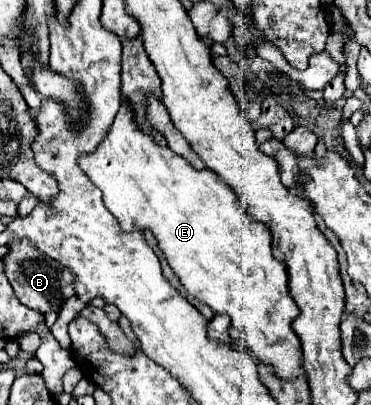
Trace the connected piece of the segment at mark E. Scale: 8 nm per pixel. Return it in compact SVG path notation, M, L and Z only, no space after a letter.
M125 97L121 99L121 109L105 139L95 151L83 153L77 161L93 185L101 189L105 207L119 219L123 231L139 229L155 235L159 251L191 297L209 305L215 313L227 313L231 325L243 331L249 351L261 363L271 365L279 377L291 379L303 375L301 341L291 327L299 309L287 289L287 269L271 253L271 231L261 221L251 219L247 211L237 205L235 191L223 183L217 173L209 169L197 171L169 147L157 145L151 135L137 127Z

